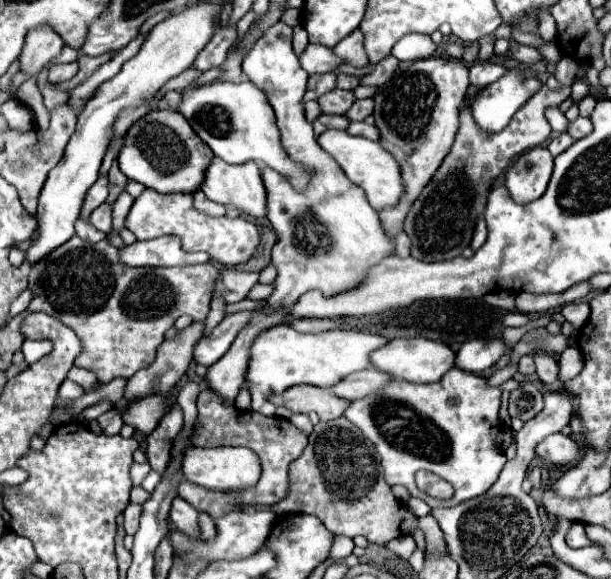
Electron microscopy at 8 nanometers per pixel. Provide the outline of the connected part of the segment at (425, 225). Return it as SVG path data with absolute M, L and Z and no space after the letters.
M545 43L541 47L541 53L545 61L559 61L555 66L555 77L560 83L560 88L552 90L543 87L537 91L509 121L509 125L495 135L483 133L469 113L469 109L461 109L459 113L459 131L455 137L455 143L449 151L449 155L443 159L441 167L433 175L433 179L427 183L419 199L413 203L411 211L405 219L405 233L411 239L411 255L421 261L437 261L441 255L461 255L461 251L469 245L473 235L475 219L483 213L487 203L487 191L491 189L493 179L523 151L529 151L537 145L541 145L549 133L551 127L543 115L547 107L555 107L570 97L571 86L576 78L579 68L577 59L570 55L559 55L557 43Z

